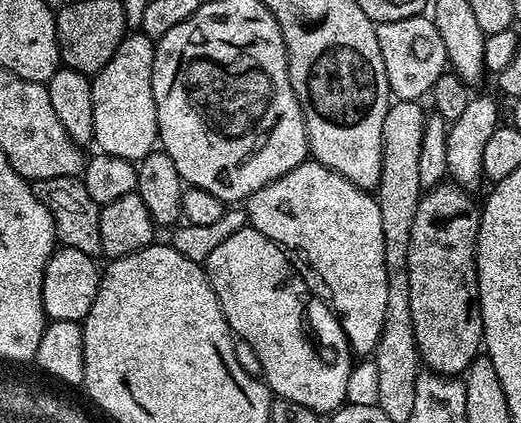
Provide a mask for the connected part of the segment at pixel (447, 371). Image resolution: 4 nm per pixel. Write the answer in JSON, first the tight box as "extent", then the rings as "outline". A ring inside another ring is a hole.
{"extent":[407,180,485,376],"outline":[[[446,180],[439,186],[426,189],[422,193],[419,204],[415,208],[415,220],[411,220],[411,240],[407,248],[407,276],[411,284],[411,320],[415,328],[415,340],[417,341],[417,352],[422,363],[425,362],[430,371],[434,374],[446,376],[461,376],[468,370],[474,358],[478,357],[483,350],[483,339],[485,329],[481,319],[481,304],[477,301],[477,233],[481,223],[481,211],[478,203],[473,203],[473,198],[468,189],[462,188],[452,181]]]}

